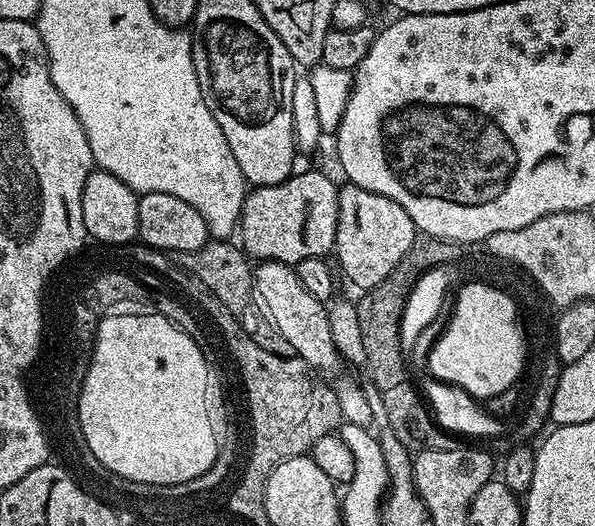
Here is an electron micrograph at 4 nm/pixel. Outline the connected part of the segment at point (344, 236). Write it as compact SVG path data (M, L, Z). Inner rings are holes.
M345 183L338 194L338 230L334 257L340 263L344 276L360 290L378 286L402 262L402 254L410 250L410 246L418 235L413 223L408 223L410 214L398 206L398 202L390 202L382 194L374 194L370 190L362 190L357 184Z

